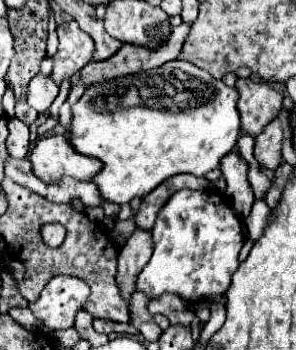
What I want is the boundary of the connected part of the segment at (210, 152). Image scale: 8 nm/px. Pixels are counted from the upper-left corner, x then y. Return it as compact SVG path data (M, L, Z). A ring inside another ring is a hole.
M212 78L210 82L214 84L214 90L208 84L204 86L200 96L206 98L206 104L198 106L196 110L112 106L112 102L106 102L104 92L104 86L110 86L108 82L90 86L84 92L84 96L72 108L74 122L70 144L80 154L94 156L104 162L104 168L94 178L104 200L126 204L132 198L146 196L160 182L174 174L188 172L194 176L204 176L206 172L218 168L222 156L226 156L236 146L240 136L240 116L236 110L238 92L232 86L226 86L222 80ZM92 92L96 94L96 104L90 98ZM96 106L106 106L114 112L104 112Z

